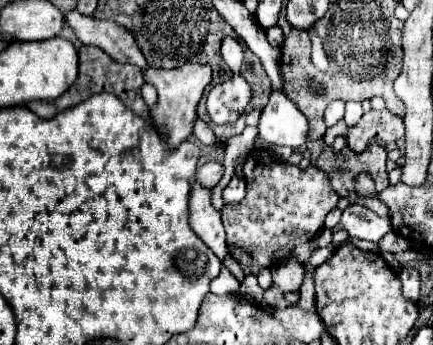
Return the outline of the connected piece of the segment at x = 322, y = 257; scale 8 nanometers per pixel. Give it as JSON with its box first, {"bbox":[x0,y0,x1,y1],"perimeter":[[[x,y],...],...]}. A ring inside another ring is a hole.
{"bbox":[305,247,335,267],"perimeter":[[[317,247],[315,251],[313,251],[313,255],[311,255],[311,259],[305,263],[305,267],[319,267],[323,261],[327,261],[331,255],[335,253],[335,247]]]}

